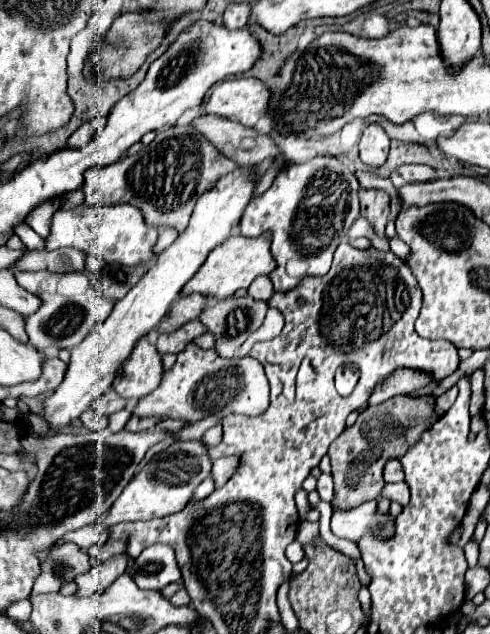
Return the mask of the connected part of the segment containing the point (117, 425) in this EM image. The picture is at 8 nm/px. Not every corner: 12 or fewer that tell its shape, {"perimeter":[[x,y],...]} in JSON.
{"perimeter":[[118,411],[110,415],[110,429],[112,433],[122,431],[130,411]]}

